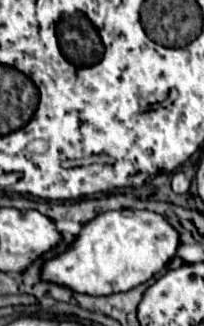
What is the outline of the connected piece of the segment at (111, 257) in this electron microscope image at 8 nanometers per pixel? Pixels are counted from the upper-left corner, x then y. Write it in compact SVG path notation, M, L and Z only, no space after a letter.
M103 212L83 226L79 238L65 254L43 264L43 280L63 284L75 292L87 292L91 296L127 292L161 272L163 266L175 258L179 244L179 232L157 212Z

